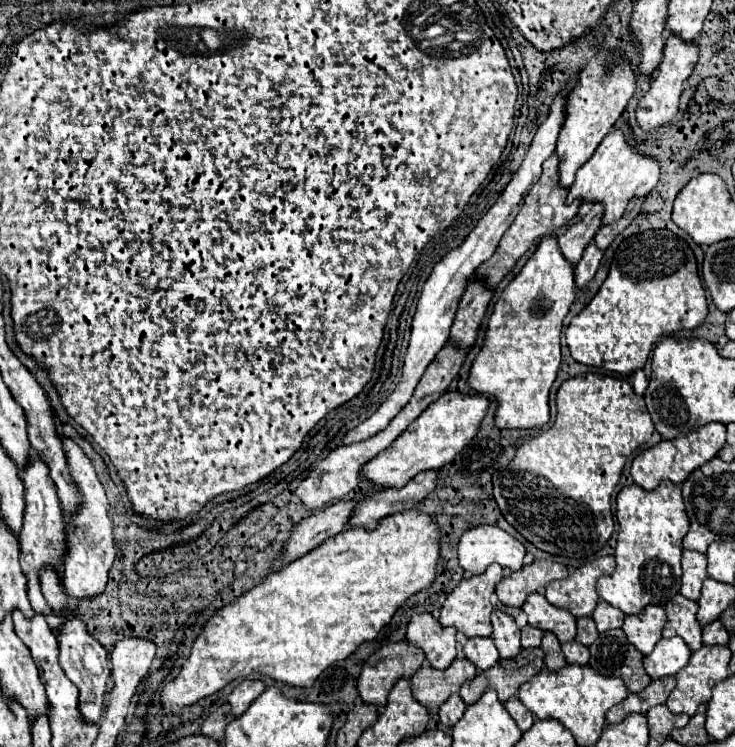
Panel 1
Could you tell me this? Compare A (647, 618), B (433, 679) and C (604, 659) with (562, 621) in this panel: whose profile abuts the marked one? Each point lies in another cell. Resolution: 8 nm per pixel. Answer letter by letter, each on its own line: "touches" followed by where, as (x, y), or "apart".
A: apart
B: apart
C: apart

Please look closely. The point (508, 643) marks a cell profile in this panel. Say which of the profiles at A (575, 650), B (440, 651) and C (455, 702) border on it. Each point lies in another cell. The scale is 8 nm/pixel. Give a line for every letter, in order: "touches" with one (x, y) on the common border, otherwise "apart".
A: apart
B: apart
C: apart

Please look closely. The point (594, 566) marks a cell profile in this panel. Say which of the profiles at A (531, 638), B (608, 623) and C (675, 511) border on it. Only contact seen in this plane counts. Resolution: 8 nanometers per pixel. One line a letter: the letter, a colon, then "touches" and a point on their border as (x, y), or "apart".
A: apart
B: touches (595, 608)
C: touches (605, 575)

